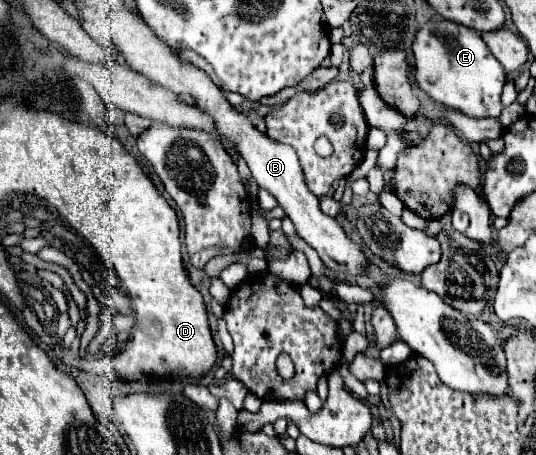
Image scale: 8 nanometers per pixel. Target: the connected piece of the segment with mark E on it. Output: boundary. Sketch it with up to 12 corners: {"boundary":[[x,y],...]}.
{"boundary":[[429,21],[415,81],[467,117],[499,117],[507,75],[481,35]]}

